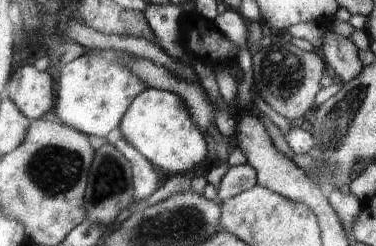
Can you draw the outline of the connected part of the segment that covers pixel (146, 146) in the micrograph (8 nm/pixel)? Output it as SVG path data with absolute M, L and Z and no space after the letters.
M145 87L133 99L118 127L122 137L129 141L137 149L137 152L142 154L151 164L161 168L165 177L169 174L193 175L195 168L201 166L203 162L207 162L208 158L212 156L212 153L207 150L208 136L195 126L182 98L169 91Z

